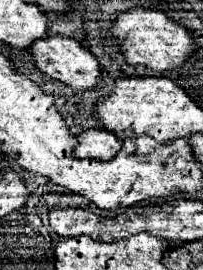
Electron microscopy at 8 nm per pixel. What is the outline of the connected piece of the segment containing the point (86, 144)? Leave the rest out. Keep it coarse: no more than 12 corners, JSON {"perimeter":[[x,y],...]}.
{"perimeter":[[107,129],[77,135],[79,159],[113,159],[123,141]]}

